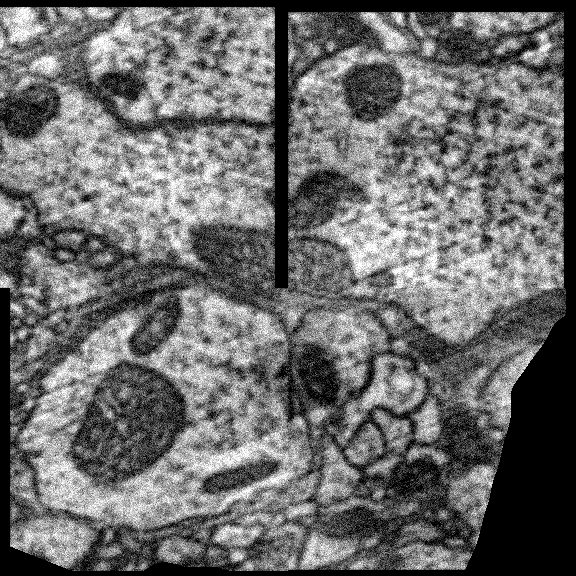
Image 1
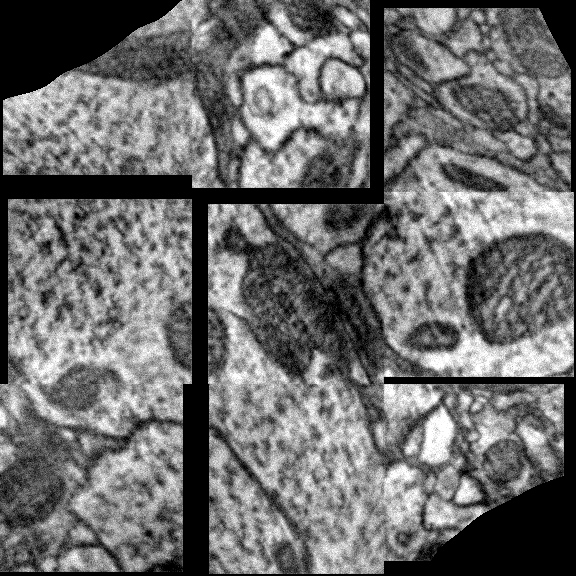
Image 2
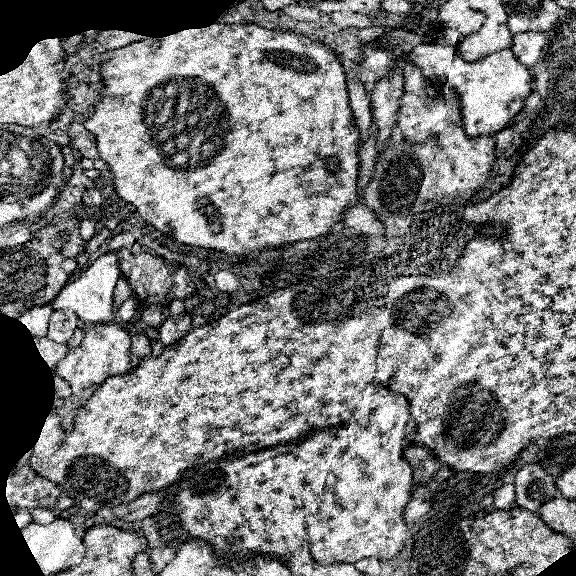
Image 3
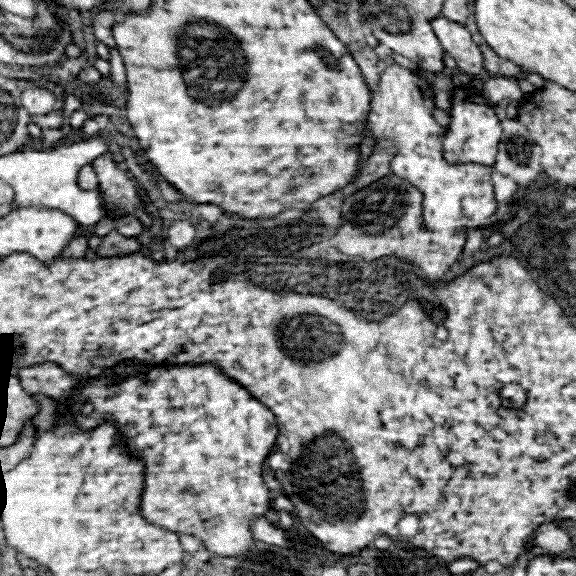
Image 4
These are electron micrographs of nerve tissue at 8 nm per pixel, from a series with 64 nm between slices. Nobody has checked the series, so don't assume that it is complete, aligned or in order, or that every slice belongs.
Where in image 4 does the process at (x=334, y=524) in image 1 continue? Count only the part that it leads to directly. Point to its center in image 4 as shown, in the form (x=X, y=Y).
(x=454, y=38)

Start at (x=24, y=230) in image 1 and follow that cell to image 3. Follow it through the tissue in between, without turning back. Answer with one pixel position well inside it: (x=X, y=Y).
(x=141, y=346)

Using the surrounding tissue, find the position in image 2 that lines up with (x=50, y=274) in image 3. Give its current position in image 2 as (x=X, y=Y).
(x=484, y=449)

